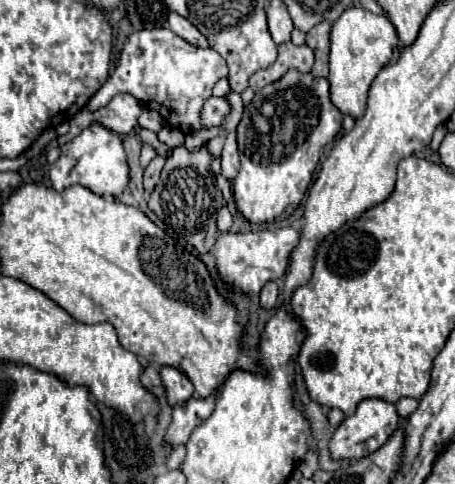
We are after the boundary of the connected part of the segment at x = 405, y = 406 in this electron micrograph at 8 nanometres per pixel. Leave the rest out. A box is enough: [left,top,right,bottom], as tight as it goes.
[396,398,418,418]

